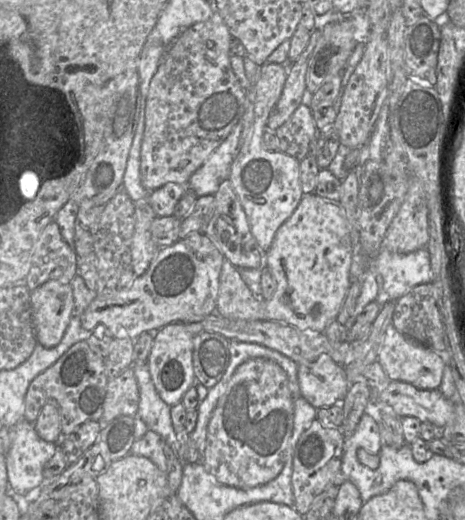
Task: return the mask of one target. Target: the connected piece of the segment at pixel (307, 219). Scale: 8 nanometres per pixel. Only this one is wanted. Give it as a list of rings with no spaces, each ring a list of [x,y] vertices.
[[[315,194],[303,195],[293,214],[278,228],[273,243],[264,256],[264,265],[276,282],[271,299],[256,299],[242,280],[238,268],[224,259],[216,304],[216,313],[233,320],[276,321],[296,327],[301,331],[323,333],[334,320],[350,286],[352,246],[350,227],[338,201],[324,199]]]

